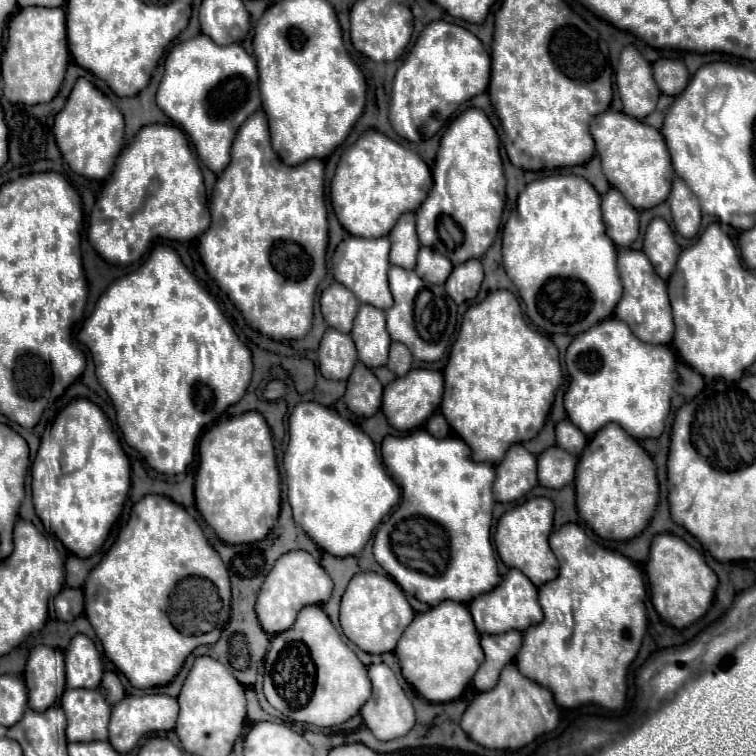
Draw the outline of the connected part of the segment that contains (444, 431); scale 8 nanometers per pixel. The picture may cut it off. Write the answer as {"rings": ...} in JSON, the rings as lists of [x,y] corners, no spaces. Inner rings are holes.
{"rings":[[[435,412],[435,414],[427,420],[427,430],[429,430],[433,436],[439,436],[439,438],[451,434],[451,428],[449,428],[449,424],[447,424],[447,420],[443,418],[441,412]]]}

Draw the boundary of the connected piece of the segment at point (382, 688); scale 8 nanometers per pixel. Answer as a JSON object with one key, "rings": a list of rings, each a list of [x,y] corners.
{"rings":[[[383,662],[371,664],[369,666],[369,680],[373,684],[373,694],[371,694],[371,700],[365,702],[361,708],[361,716],[365,720],[365,726],[373,732],[373,736],[377,740],[383,740],[383,742],[405,736],[415,726],[415,710],[413,710],[413,704],[407,698],[405,690],[399,686],[395,674]]]}

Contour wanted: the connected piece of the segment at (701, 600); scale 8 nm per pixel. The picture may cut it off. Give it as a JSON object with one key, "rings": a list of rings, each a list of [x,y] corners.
{"rings":[[[657,534],[651,542],[645,572],[647,572],[653,606],[667,624],[675,628],[687,628],[693,622],[697,622],[711,606],[717,586],[717,576],[707,566],[705,558],[683,538],[675,534]]]}

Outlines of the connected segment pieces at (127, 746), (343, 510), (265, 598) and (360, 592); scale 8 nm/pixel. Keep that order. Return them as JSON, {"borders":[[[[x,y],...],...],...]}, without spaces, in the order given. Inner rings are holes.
{"borders":[[[[167,694],[125,696],[119,704],[113,706],[111,722],[109,722],[109,742],[117,752],[127,754],[139,742],[141,736],[151,734],[151,732],[173,730],[175,722],[177,722],[177,714],[179,714],[179,704],[175,698],[171,698]]],[[[299,402],[289,414],[289,444],[283,458],[285,480],[289,488],[289,504],[293,508],[293,520],[301,526],[313,542],[333,554],[351,556],[365,548],[375,526],[391,512],[399,502],[399,486],[387,474],[383,462],[377,458],[375,446],[353,422],[343,420],[333,408],[317,402]]],[[[305,550],[287,552],[275,562],[273,570],[267,574],[267,578],[259,590],[257,604],[255,604],[259,624],[263,626],[263,630],[267,634],[285,632],[293,626],[293,622],[303,606],[327,602],[331,596],[331,590],[333,590],[331,578],[309,552],[305,552]]],[[[375,572],[355,574],[341,598],[341,628],[343,634],[367,654],[393,652],[399,636],[411,624],[415,612],[407,602],[403,590],[389,576]]]]}

